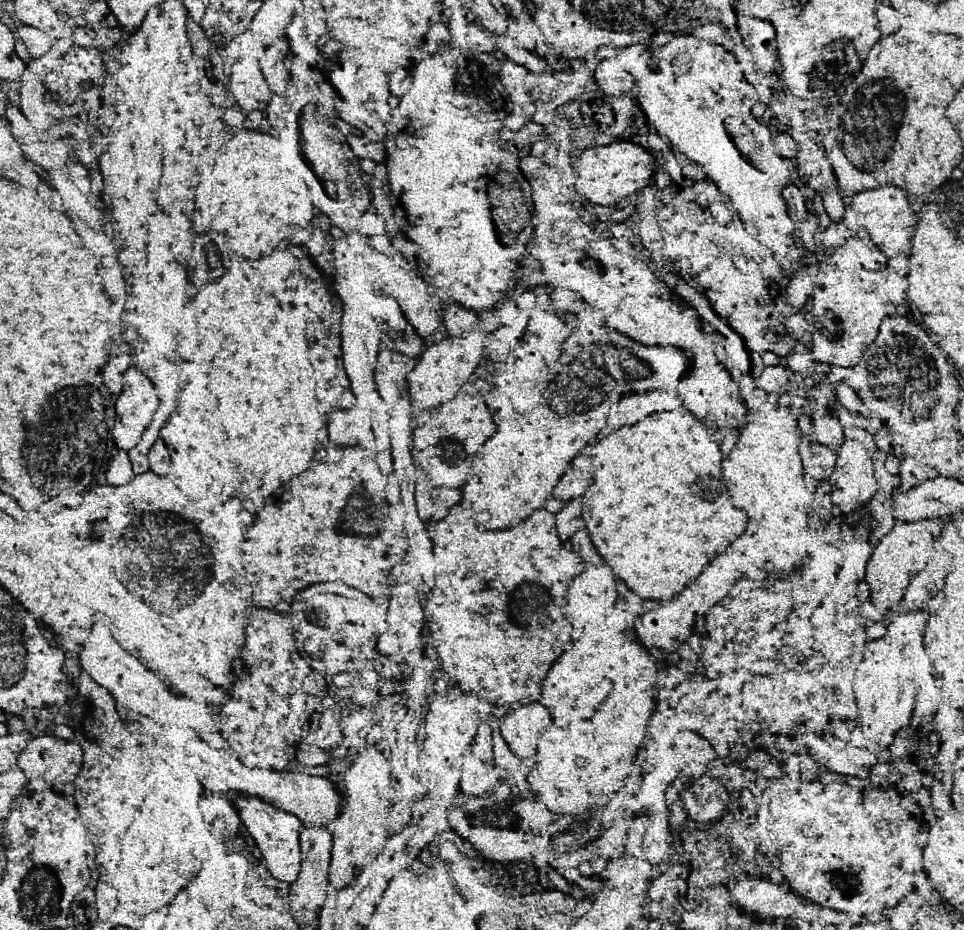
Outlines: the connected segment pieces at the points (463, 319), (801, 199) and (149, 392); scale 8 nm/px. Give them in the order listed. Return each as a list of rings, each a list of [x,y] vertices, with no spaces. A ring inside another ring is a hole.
[[[455,302],[445,306],[443,318],[445,318],[445,326],[447,326],[449,334],[453,334],[453,336],[461,336],[475,326],[473,312],[469,312],[467,308],[463,308],[461,304],[455,304]]]
[[[794,181],[787,182],[781,188],[781,196],[785,200],[787,212],[789,212],[789,216],[795,222],[800,222],[805,219],[805,214],[807,214],[806,195],[805,186],[799,186]]]
[[[137,368],[127,370],[123,376],[123,394],[119,396],[117,402],[119,412],[119,426],[115,436],[117,446],[123,450],[131,448],[147,430],[157,408],[159,396],[151,378]]]

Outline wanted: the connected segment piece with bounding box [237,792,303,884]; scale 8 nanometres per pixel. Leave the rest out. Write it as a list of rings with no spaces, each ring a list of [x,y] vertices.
[[[241,792],[241,796],[237,798],[237,804],[239,804],[239,810],[241,810],[241,820],[247,826],[249,834],[253,836],[255,844],[259,846],[261,858],[267,864],[267,868],[273,874],[273,878],[283,882],[283,884],[295,882],[295,876],[297,876],[297,870],[299,870],[299,862],[301,862],[299,832],[303,828],[303,822],[295,814],[285,812],[281,808],[275,808],[275,806],[267,804],[263,798],[253,796],[249,792]]]

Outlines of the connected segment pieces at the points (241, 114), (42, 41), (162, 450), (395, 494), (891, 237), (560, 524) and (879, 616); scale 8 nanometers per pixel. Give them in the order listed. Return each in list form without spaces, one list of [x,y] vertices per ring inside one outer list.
[[[225,106],[223,112],[225,112],[223,118],[225,118],[227,124],[237,124],[239,126],[247,118],[247,110],[241,108],[241,106]]]
[[[17,26],[15,32],[19,34],[19,40],[25,44],[31,58],[45,56],[51,52],[51,40],[45,32],[39,32],[37,28],[31,26]]]
[[[159,438],[149,452],[149,468],[163,476],[167,476],[171,472],[171,452],[169,452],[167,444],[163,442],[163,438]]]
[[[391,476],[385,484],[385,500],[389,504],[399,504],[399,484],[395,482],[395,478]]]
[[[875,184],[875,188],[863,188],[859,192],[853,192],[849,210],[859,218],[875,246],[879,246],[887,256],[895,252],[905,252],[913,234],[913,218],[903,188],[899,188],[897,184]]]
[[[575,498],[575,500],[565,502],[561,512],[557,514],[557,528],[559,528],[559,534],[563,538],[573,536],[579,528],[585,526],[585,520],[581,516],[581,508],[583,508],[581,498]]]
[[[865,600],[865,602],[863,602],[861,614],[865,616],[867,622],[879,622],[879,620],[883,620],[883,610],[879,610],[871,600]]]

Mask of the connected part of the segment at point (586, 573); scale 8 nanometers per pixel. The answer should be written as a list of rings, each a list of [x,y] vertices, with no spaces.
[[[607,564],[587,566],[569,584],[569,618],[573,624],[601,620],[617,598],[617,576]]]

